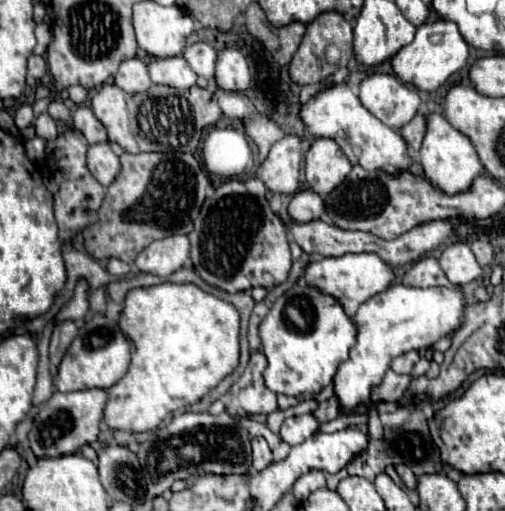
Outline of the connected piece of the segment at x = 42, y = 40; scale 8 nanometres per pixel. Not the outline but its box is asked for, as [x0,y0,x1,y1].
[35,23,51,55]

